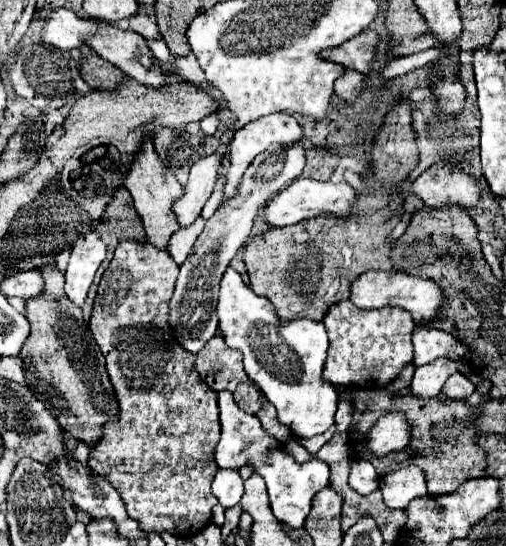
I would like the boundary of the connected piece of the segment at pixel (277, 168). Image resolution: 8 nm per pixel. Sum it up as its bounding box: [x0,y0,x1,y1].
[168,141,306,353]

